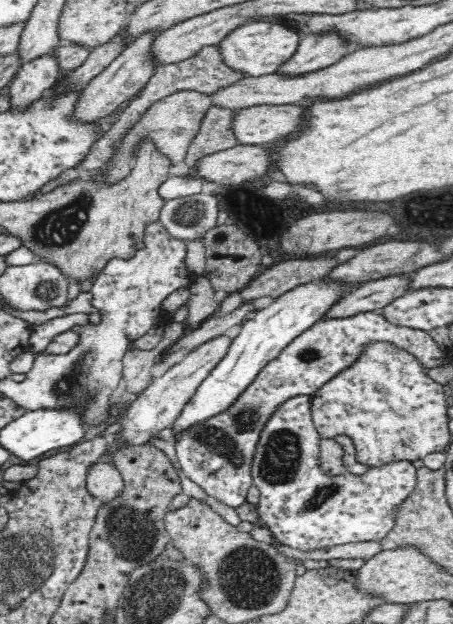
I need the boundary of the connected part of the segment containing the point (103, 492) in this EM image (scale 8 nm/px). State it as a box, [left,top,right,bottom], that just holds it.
[86,460,124,503]

